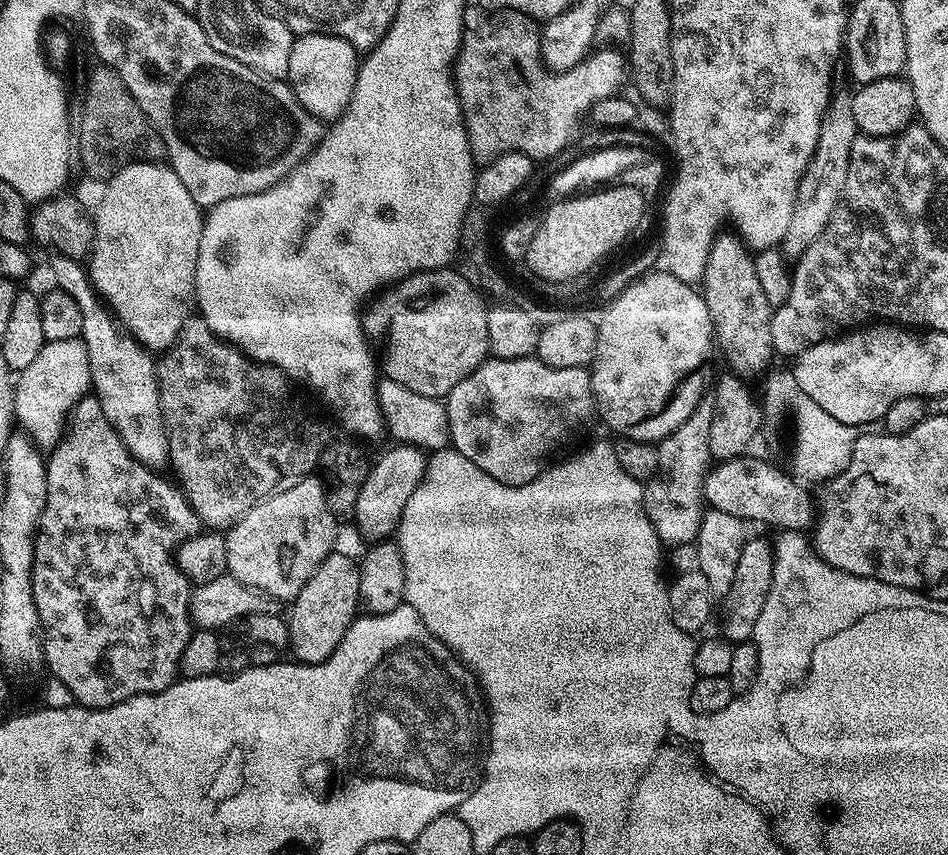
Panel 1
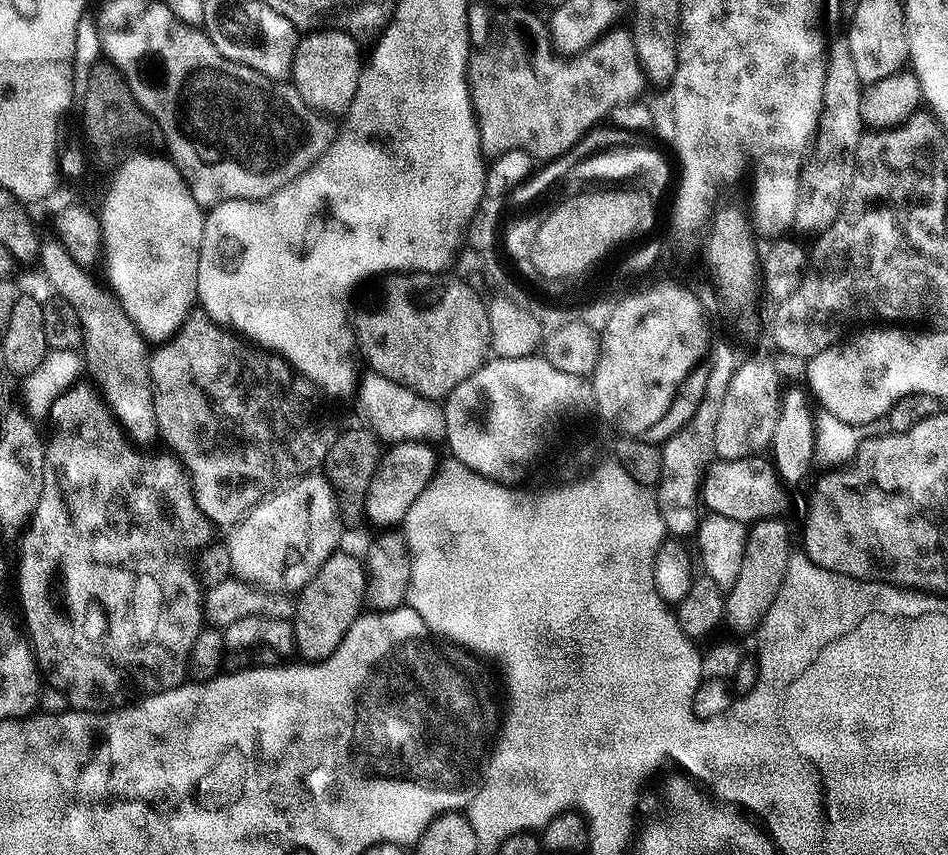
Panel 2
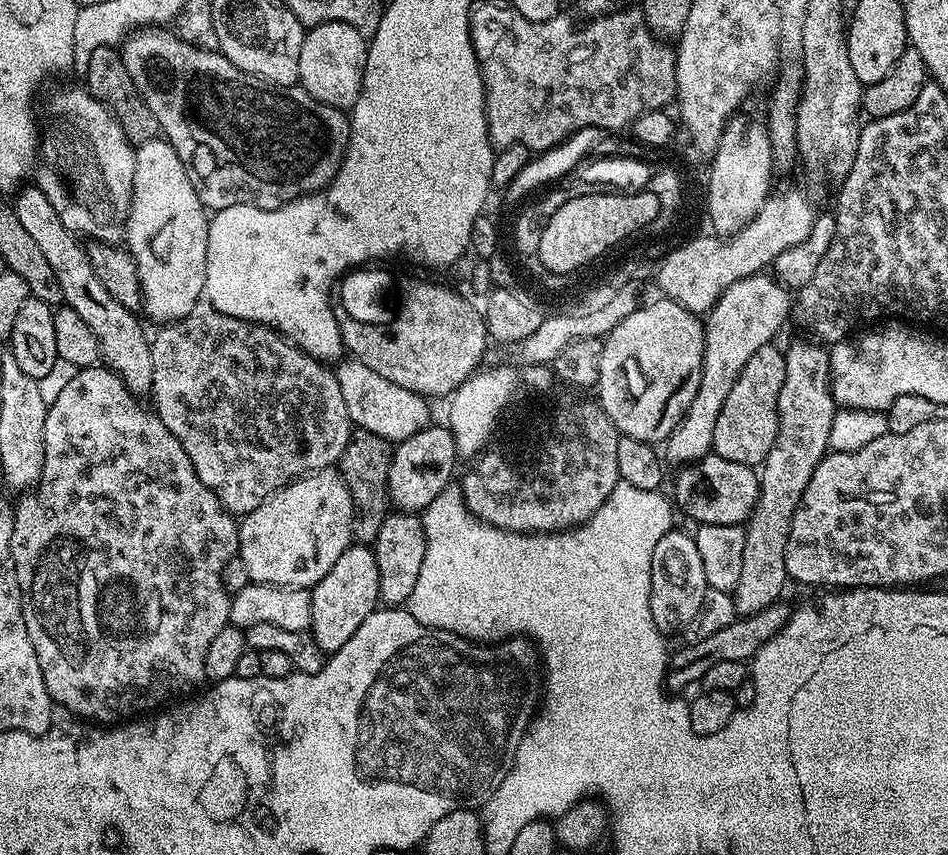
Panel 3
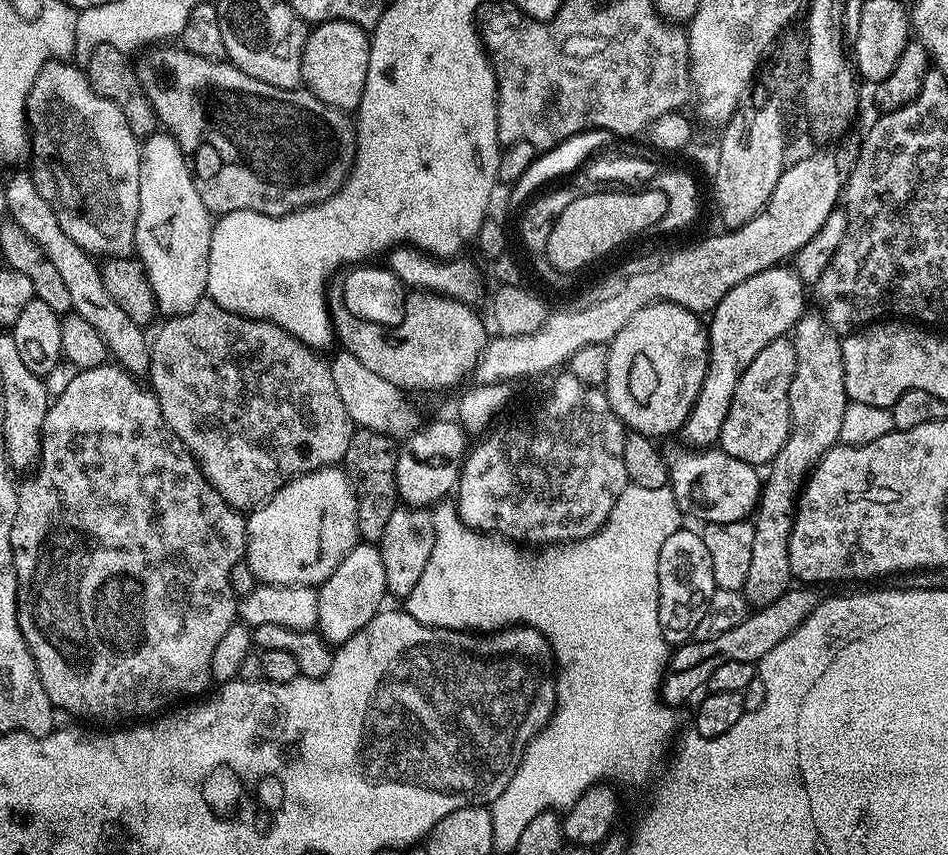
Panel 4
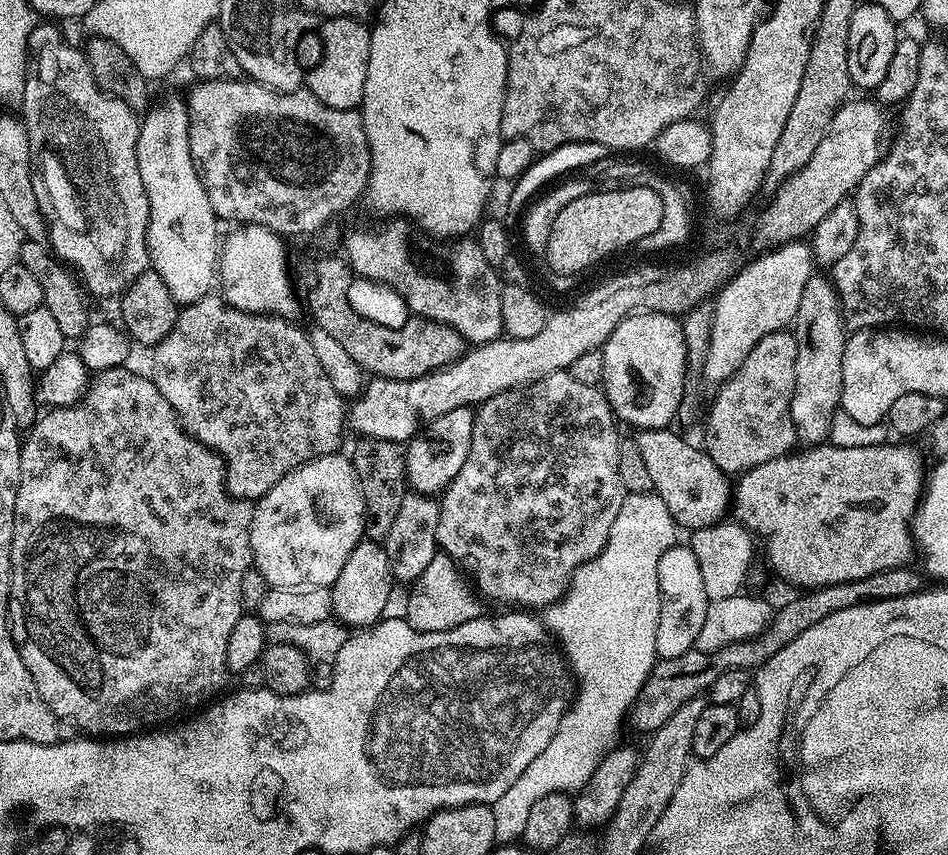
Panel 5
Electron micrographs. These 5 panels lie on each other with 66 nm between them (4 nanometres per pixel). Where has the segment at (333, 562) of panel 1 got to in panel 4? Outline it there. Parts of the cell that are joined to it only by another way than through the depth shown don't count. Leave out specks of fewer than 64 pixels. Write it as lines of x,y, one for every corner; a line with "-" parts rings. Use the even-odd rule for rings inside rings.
358,542
342,558
342,562
318,588
318,631
329,644
345,644
358,630
367,626
376,613
385,607
384,596
389,595
386,586
386,569
382,566
382,554
375,544

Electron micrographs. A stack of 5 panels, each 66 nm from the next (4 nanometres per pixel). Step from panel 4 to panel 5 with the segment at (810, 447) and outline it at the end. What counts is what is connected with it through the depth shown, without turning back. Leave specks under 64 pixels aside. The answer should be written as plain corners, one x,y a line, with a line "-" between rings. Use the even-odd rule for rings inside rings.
822,272
813,273
803,287
794,321
796,338
795,388
791,396
791,418
799,441
809,445
825,443
832,422
840,408
842,390
842,358
848,334
840,306
840,296
831,279

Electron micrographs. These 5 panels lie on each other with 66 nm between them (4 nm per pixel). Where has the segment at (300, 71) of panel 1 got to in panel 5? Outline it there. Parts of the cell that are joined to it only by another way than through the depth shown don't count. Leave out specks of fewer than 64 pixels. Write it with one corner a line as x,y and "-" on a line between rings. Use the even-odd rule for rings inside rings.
333,16
323,21
320,28
320,44
324,49
320,52
320,61
307,73
306,88
322,102
338,110
356,110
363,105
366,90
366,66
370,62
370,38
372,33
369,25
362,20
351,20
349,16

